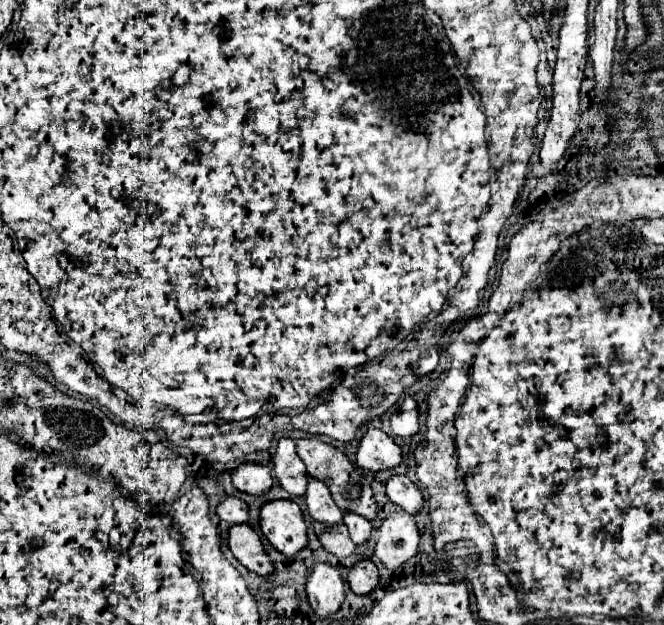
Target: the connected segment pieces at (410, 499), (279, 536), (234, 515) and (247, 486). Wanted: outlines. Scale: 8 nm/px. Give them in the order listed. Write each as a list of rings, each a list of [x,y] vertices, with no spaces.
[[[392,475],[386,483],[386,495],[410,515],[416,515],[424,505],[420,489],[406,475]]]
[[[276,499],[260,507],[260,529],[284,555],[294,555],[306,545],[306,525],[294,501]]]
[[[224,497],[218,507],[216,507],[216,515],[222,519],[222,521],[228,521],[228,523],[246,523],[248,521],[248,505],[244,501],[240,501],[238,497]]]
[[[240,463],[236,469],[232,469],[230,475],[234,487],[250,495],[262,495],[272,487],[270,469],[258,463]]]

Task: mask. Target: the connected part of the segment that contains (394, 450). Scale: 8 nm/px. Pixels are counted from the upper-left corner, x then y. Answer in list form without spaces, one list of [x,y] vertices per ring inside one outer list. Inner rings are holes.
[[[368,429],[356,451],[356,465],[366,471],[382,471],[402,461],[402,449],[382,429]]]

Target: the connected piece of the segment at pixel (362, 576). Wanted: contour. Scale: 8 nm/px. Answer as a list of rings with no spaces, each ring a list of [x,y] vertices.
[[[370,559],[358,561],[350,571],[348,571],[348,585],[354,593],[366,595],[378,585],[378,569]]]

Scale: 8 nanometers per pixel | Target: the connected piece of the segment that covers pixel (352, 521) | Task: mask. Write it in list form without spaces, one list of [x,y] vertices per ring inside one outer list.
[[[344,511],[344,523],[346,523],[350,537],[356,545],[362,545],[364,541],[370,539],[372,523],[368,519],[364,519],[362,515],[356,515],[354,511]]]

